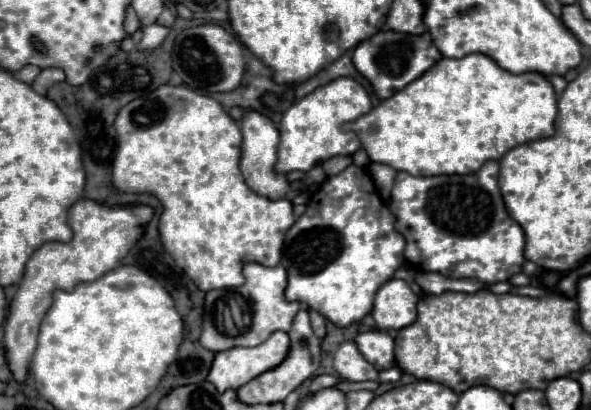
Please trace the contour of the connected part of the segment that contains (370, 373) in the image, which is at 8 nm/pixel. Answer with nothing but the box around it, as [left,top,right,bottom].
[333,342,379,382]

